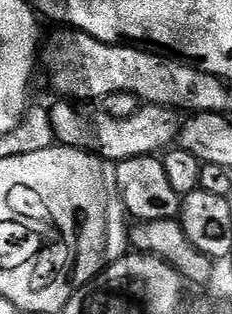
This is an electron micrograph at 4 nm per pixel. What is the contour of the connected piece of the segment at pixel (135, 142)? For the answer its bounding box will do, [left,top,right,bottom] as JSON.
[48,101,179,161]

